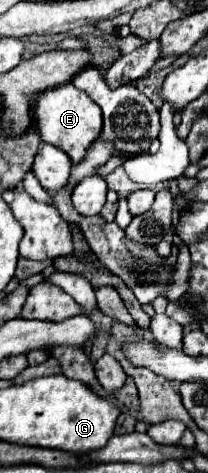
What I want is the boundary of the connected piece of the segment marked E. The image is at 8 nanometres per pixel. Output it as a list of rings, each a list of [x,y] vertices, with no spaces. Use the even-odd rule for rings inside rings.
[[[70,83],[38,93],[32,105],[32,117],[42,141],[62,149],[72,161],[80,161],[84,157],[86,149],[90,147],[90,141],[94,141],[102,129],[100,107],[84,91],[74,89],[74,85]]]

